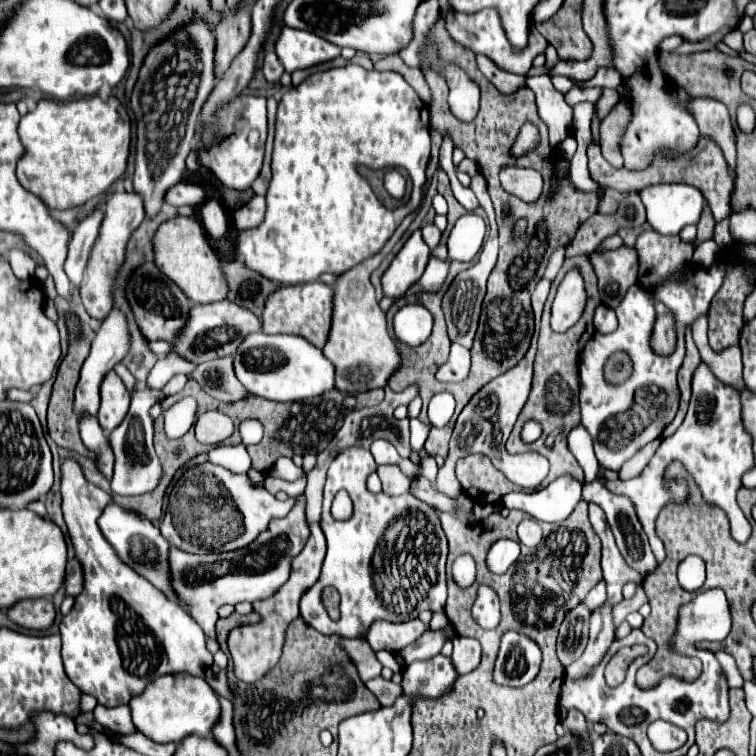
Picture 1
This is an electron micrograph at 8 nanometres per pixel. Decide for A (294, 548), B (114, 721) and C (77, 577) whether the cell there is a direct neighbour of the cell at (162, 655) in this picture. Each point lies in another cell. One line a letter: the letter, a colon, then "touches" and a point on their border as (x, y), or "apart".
A: touches (194, 620)
B: touches (112, 706)
C: touches (84, 575)

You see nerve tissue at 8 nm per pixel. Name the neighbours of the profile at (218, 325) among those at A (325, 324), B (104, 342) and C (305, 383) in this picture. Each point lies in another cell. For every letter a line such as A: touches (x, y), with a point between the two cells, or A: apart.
A: touches (261, 322)
B: apart
C: touches (245, 338)

